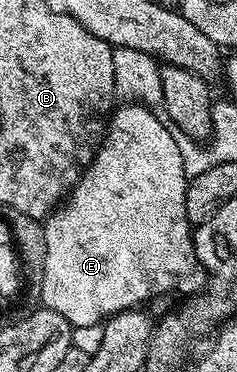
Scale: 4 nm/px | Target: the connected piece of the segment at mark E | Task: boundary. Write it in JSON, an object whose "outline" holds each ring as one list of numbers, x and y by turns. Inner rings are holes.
{"outline":[[142,103,120,104,112,112,107,122,103,140,99,143,99,150,96,151,90,167,79,178,79,182,71,188,62,204,46,218,43,227,45,231,45,271,43,272,43,281,37,286,37,293,43,296,42,304,48,309,57,311,57,315,64,317,72,327,79,330,87,329,90,325,102,326,107,318,112,317,114,313,123,313,127,309,142,306,144,304,142,301,147,301,150,297,159,297,162,293,171,293,174,289,180,289,185,293,183,295,194,295,207,289,208,274,200,265,199,256,195,254,193,226,187,220,187,212,185,211,185,191,188,180,185,175,185,163,181,163,179,141,176,134,165,124,164,118,154,108]]}

